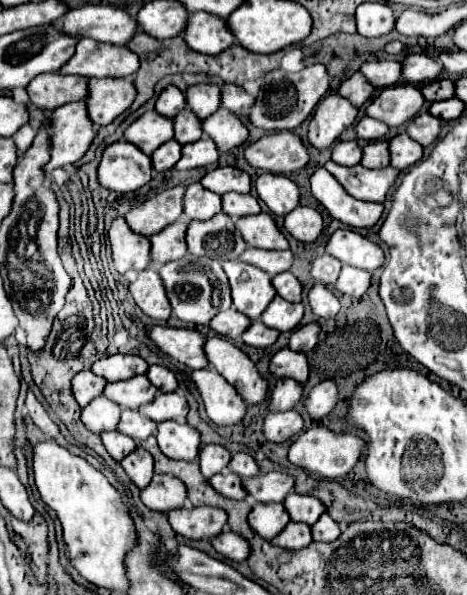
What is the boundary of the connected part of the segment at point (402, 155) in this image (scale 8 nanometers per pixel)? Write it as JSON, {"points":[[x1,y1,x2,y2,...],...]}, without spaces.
{"points":[[399,133,389,141,389,151,391,151,391,163,397,169,407,169,421,161,423,157,423,147,413,141,407,133]]}

